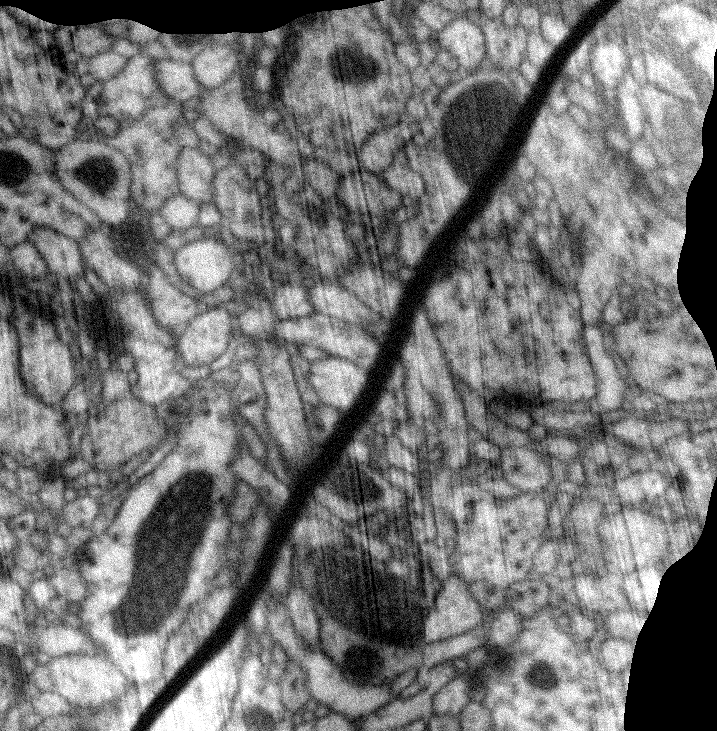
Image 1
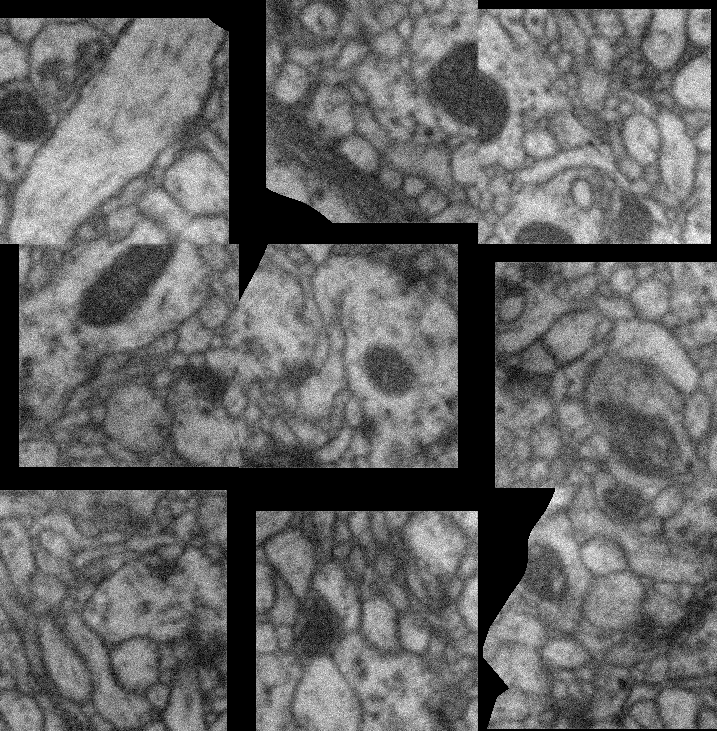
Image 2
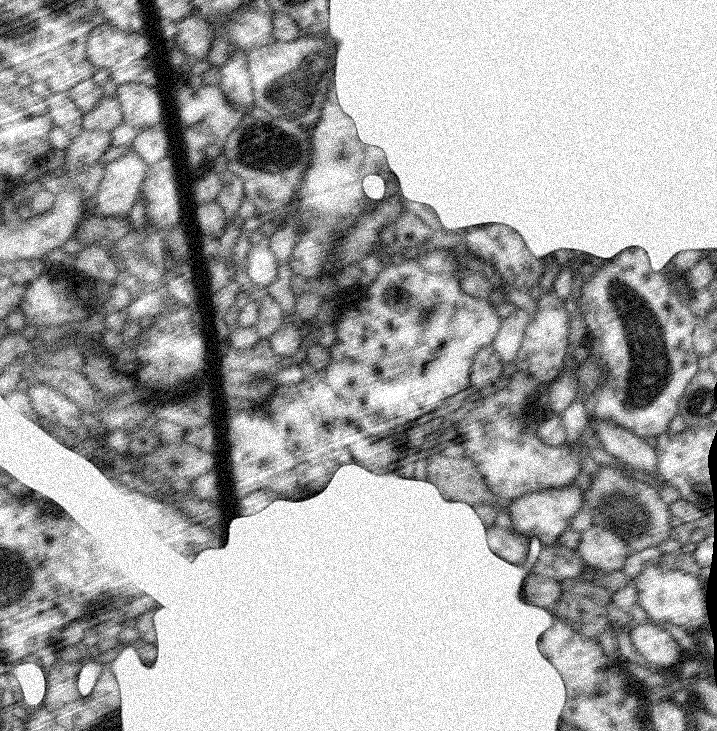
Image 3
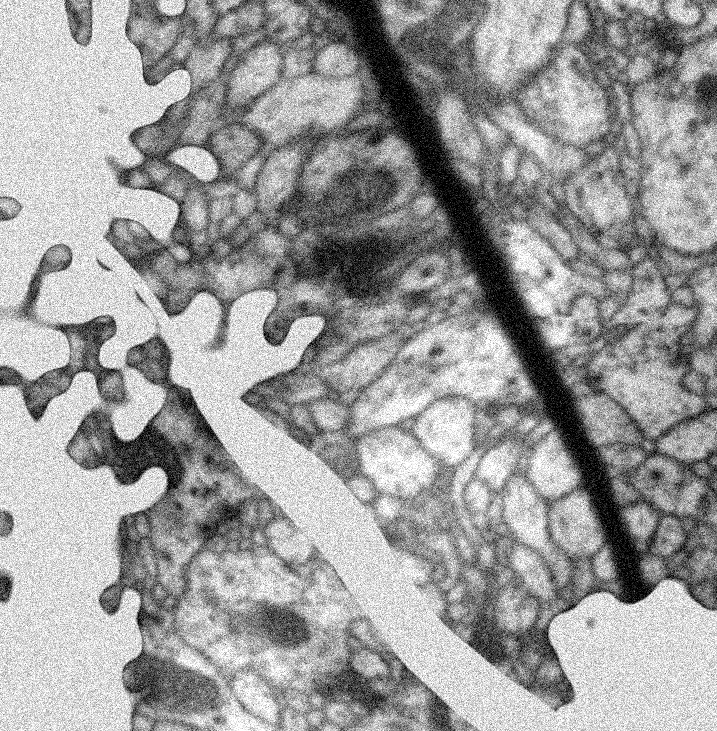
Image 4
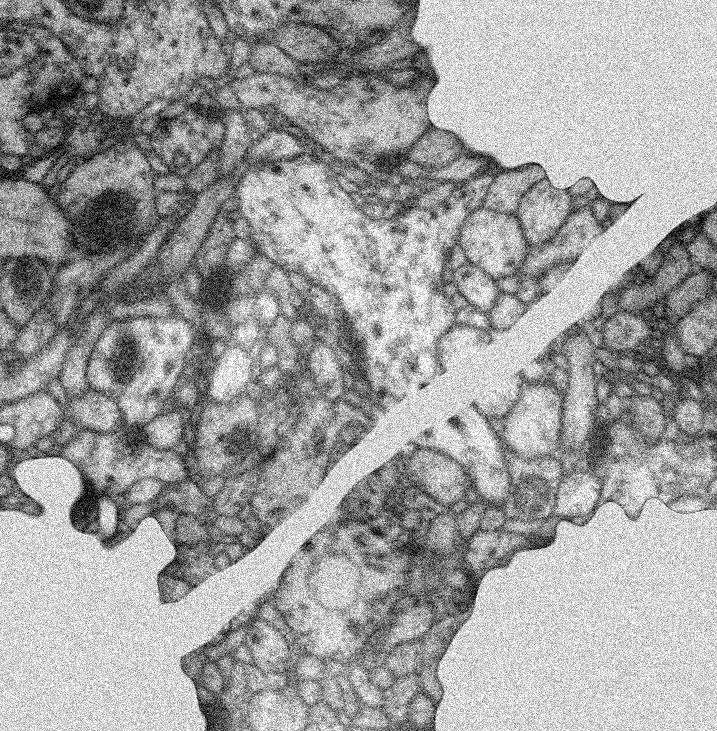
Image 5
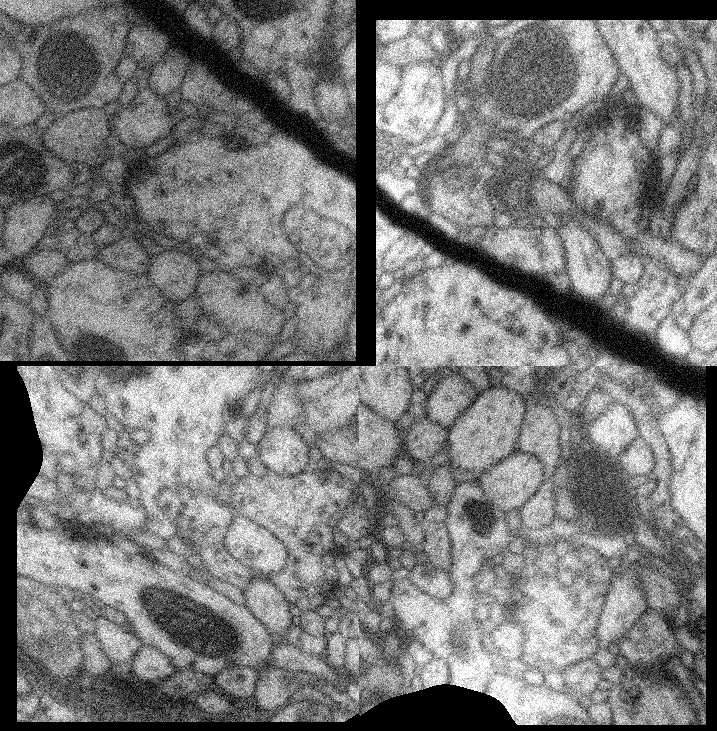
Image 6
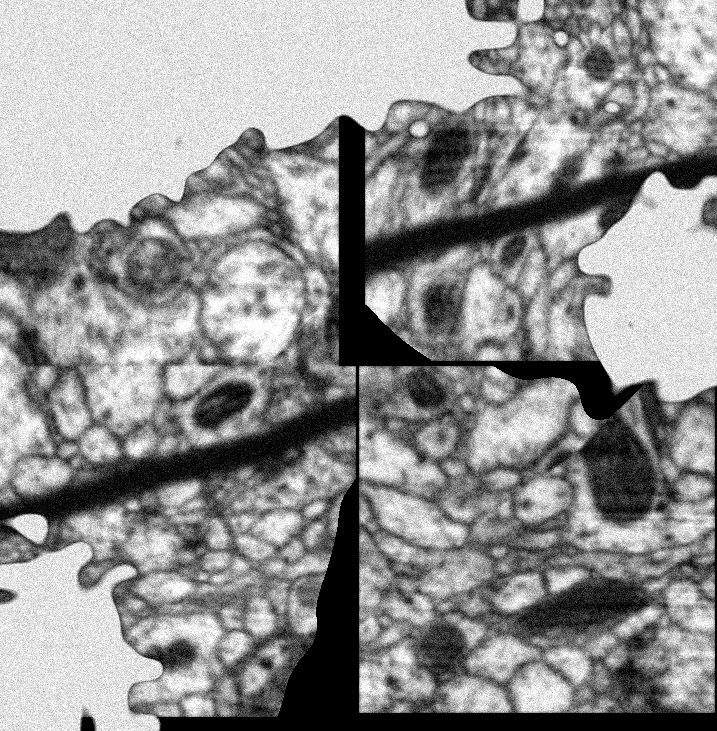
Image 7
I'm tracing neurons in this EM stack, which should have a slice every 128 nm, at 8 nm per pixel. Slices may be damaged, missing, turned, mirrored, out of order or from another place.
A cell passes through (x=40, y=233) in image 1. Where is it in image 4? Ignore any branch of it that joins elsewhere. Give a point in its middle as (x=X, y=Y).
(x=636, y=523)

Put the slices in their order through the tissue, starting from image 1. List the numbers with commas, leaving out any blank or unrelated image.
1, 2, 3, 4, 5, 6, 7

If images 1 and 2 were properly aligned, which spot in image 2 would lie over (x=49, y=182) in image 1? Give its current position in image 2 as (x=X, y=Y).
(x=367, y=709)

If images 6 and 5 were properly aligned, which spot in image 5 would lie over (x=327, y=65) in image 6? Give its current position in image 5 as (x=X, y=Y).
(x=126, y=445)

